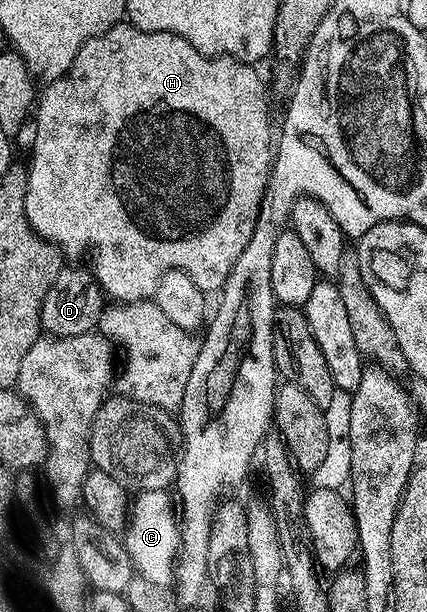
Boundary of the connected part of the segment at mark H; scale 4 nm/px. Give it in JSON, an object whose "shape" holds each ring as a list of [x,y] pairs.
{"shape":[[[130,22],[114,24],[105,30],[105,34],[89,38],[89,42],[81,46],[77,58],[73,58],[73,66],[69,66],[66,74],[50,81],[44,92],[42,89],[33,112],[35,141],[29,150],[31,164],[26,165],[27,189],[23,195],[23,216],[31,223],[30,231],[46,243],[54,244],[68,257],[79,256],[88,248],[91,251],[89,264],[95,278],[104,293],[115,302],[154,297],[159,275],[170,268],[189,274],[205,294],[218,293],[237,258],[241,258],[241,250],[245,250],[253,238],[259,207],[263,205],[267,181],[271,179],[271,116],[267,113],[267,88],[259,77],[259,70],[231,56],[206,56],[177,34],[146,32]]]}

